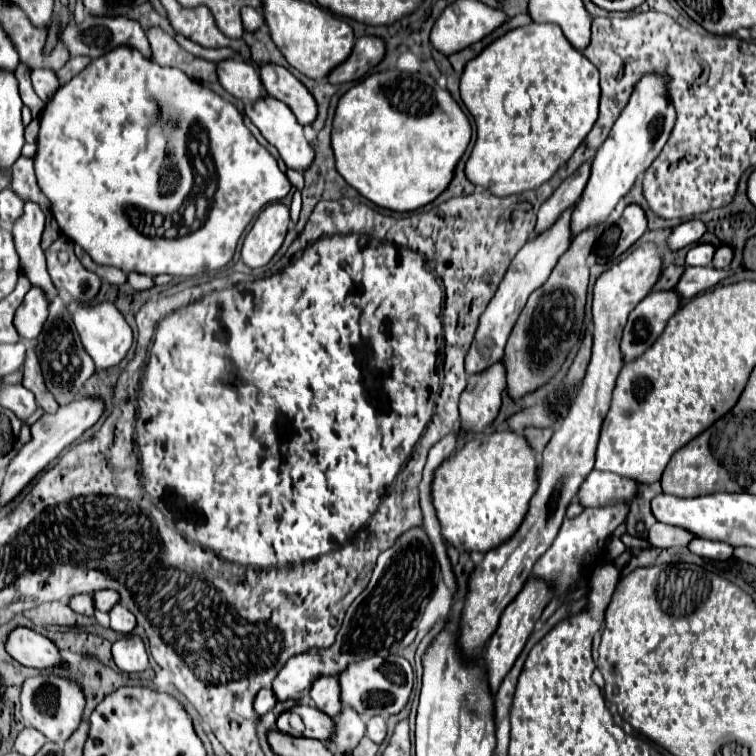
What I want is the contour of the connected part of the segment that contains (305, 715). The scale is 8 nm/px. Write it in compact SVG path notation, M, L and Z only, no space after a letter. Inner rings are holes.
M297 704L297 706L285 710L283 714L277 716L277 728L279 730L281 730L281 726L293 728L291 726L293 718L301 718L301 722L303 722L301 732L303 732L305 738L317 738L317 740L323 740L323 742L331 740L333 720L327 714L323 714L321 710L315 710L309 704Z

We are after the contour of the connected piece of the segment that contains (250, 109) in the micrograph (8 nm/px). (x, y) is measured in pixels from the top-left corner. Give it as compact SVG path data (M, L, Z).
M269 96L269 98L263 98L263 100L255 102L255 104L251 104L251 102L245 104L245 114L247 114L247 116L251 118L251 122L259 128L259 132L263 134L263 138L279 150L279 154L281 154L283 162L287 164L287 168L297 170L297 172L305 172L305 170L313 164L315 152L313 152L313 148L309 146L309 142L305 140L303 126L297 122L295 114L291 112L291 108L289 108L285 102L275 100L275 98Z

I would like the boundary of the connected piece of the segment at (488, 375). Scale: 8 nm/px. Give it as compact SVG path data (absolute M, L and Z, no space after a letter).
M495 362L487 370L469 376L469 384L461 394L461 426L471 426L471 432L483 432L495 420L501 408L501 396L507 388L505 364Z

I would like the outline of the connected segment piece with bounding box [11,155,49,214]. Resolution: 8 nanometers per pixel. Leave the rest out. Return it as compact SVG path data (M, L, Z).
M21 155L21 158L13 164L13 168L11 168L11 188L19 198L23 198L25 202L39 204L41 210L45 214L49 214L49 202L43 196L43 192L37 188L32 158Z

